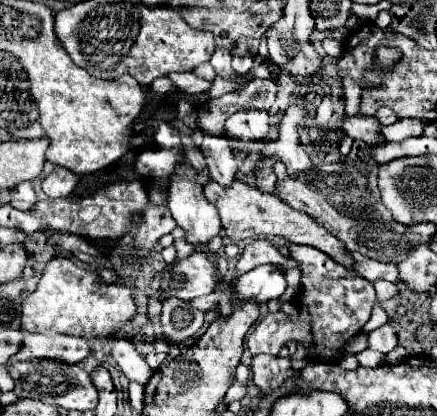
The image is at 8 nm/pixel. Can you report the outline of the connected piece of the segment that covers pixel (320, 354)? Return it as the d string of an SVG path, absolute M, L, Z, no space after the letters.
M291 244L289 248L291 258L299 262L299 270L303 272L301 278L301 296L297 296L295 306L299 310L297 319L291 319L283 311L269 313L251 332L247 338L247 348L251 354L273 354L277 356L281 348L295 340L307 346L307 354L311 362L333 362L339 358L341 348L349 338L361 332L363 324L371 318L371 310L377 302L373 282L363 280L361 276L355 276L349 268L337 264L331 256L323 254L317 248L311 246L299 246Z

